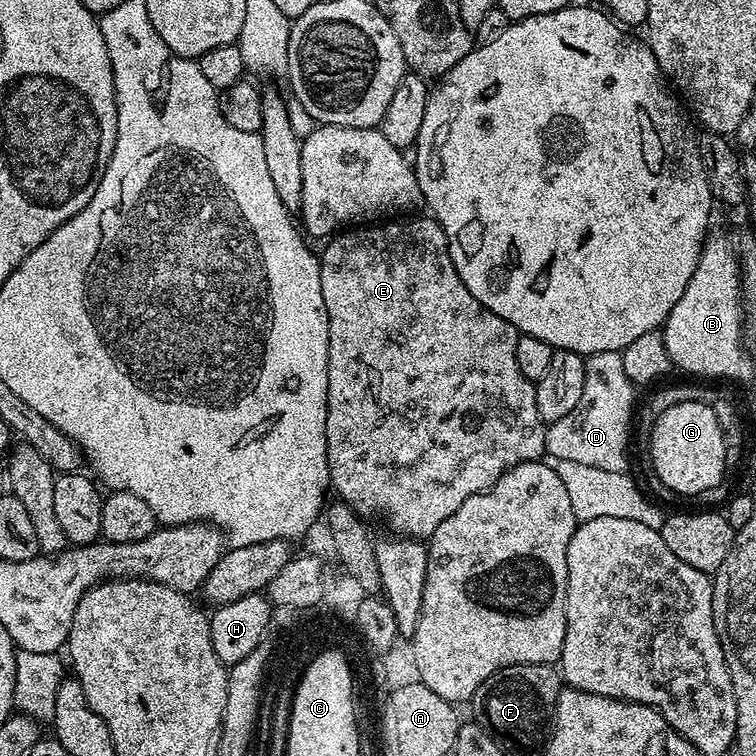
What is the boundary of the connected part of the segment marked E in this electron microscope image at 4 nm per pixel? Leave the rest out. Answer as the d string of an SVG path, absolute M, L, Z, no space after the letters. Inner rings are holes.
M423 214L413 215L411 218L392 218L387 222L372 222L367 226L352 226L347 230L341 231L339 234L333 235L327 241L328 244L324 248L324 253L319 253L320 262L320 281L322 282L322 298L326 302L326 314L328 315L328 409L326 410L326 450L328 451L328 478L330 488L333 493L337 492L339 499L343 503L349 504L356 513L362 518L368 516L381 516L386 523L389 524L393 533L407 536L409 538L430 538L434 534L434 530L438 530L438 526L442 526L442 522L446 522L446 518L450 518L450 514L454 514L454 510L458 510L458 506L462 506L462 502L466 502L466 498L470 498L479 492L485 492L487 488L494 482L498 482L498 478L502 478L502 474L509 472L514 466L518 466L522 462L530 462L531 460L540 460L544 456L544 434L546 425L538 414L538 398L536 397L536 385L533 381L526 378L526 374L522 374L522 370L518 370L518 338L521 333L517 332L514 326L510 326L510 322L506 322L506 318L498 318L498 314L494 314L490 310L486 310L486 306L482 306L482 302L478 302L478 298L474 298L474 294L470 294L470 290L466 290L466 285L462 283L462 278L458 278L458 270L454 270L454 262L448 253L448 239L442 230L442 226L438 221L433 220L431 215Z

